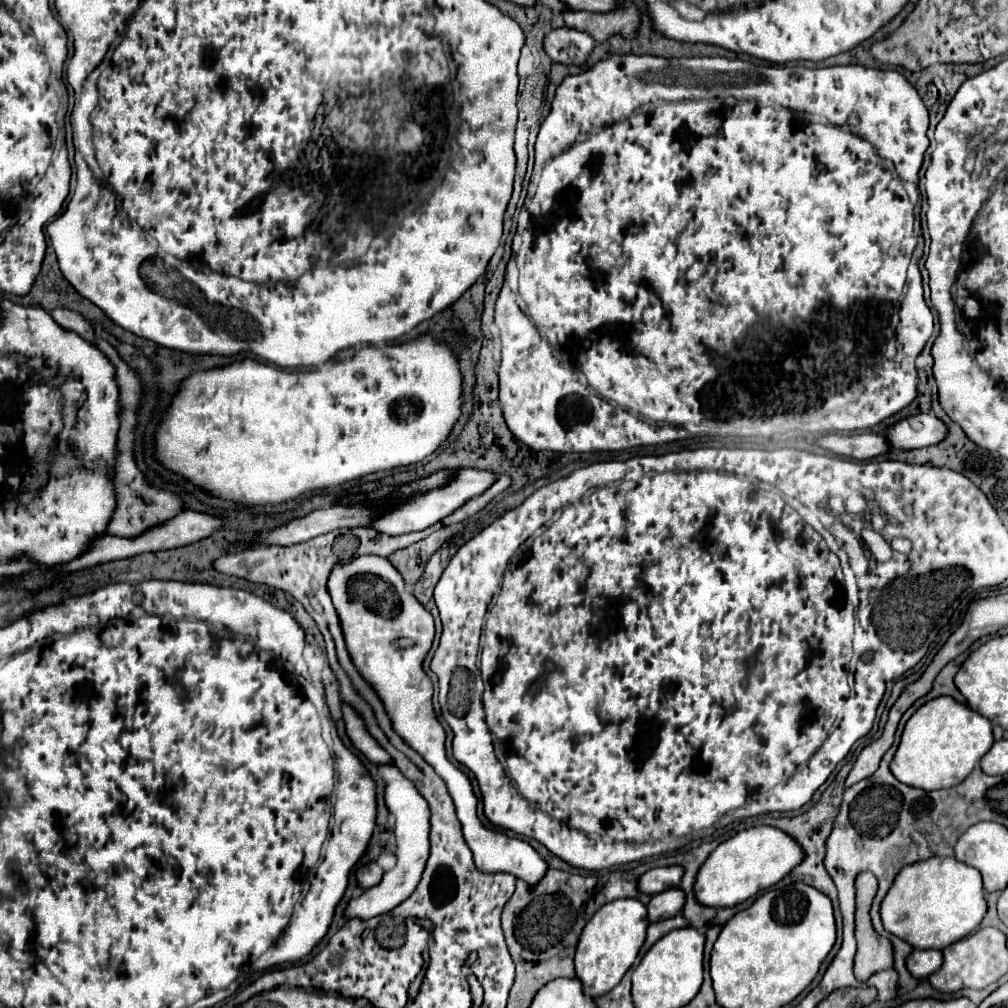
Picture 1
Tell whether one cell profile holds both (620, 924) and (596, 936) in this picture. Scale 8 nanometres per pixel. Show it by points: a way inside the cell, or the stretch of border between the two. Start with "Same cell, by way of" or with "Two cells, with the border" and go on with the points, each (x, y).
Same cell, by way of (608, 926)

